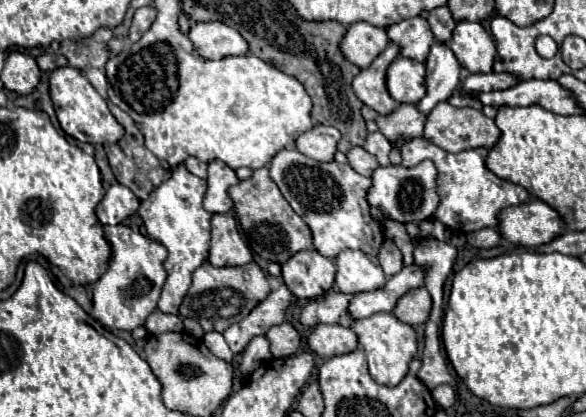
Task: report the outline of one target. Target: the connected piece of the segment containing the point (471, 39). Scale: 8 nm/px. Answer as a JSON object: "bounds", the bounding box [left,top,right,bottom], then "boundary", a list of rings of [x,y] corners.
{"bounds":[448,20,496,72],"boundary":[[[466,20],[458,22],[448,46],[462,68],[470,72],[492,72],[496,46],[482,24]]]}

